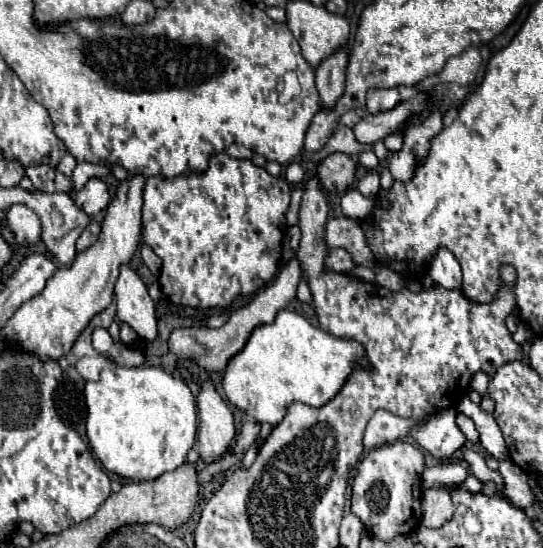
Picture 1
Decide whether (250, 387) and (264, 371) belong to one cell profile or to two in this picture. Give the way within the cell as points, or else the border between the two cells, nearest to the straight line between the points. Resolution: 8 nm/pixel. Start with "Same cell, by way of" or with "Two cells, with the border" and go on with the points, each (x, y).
Same cell, by way of (259, 379)

